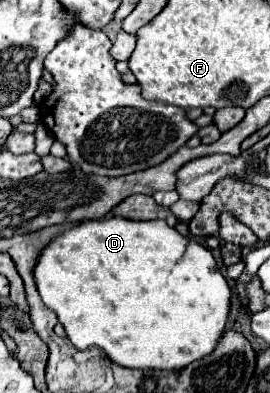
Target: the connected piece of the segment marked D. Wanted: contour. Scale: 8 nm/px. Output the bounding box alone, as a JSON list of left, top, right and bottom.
[33,218,231,370]

